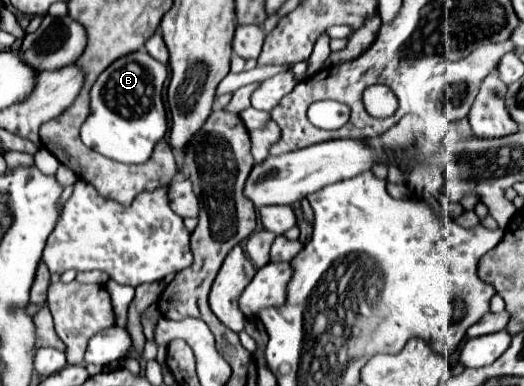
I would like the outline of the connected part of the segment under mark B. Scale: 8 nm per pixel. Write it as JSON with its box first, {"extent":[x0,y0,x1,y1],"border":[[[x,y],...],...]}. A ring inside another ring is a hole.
{"extent":[81,47,167,163],"border":[[[141,47],[131,55],[115,59],[91,87],[91,113],[81,125],[81,141],[93,151],[123,159],[123,163],[145,163],[157,141],[167,133],[167,115],[163,105],[163,83],[167,79],[167,65],[151,59]]]}

